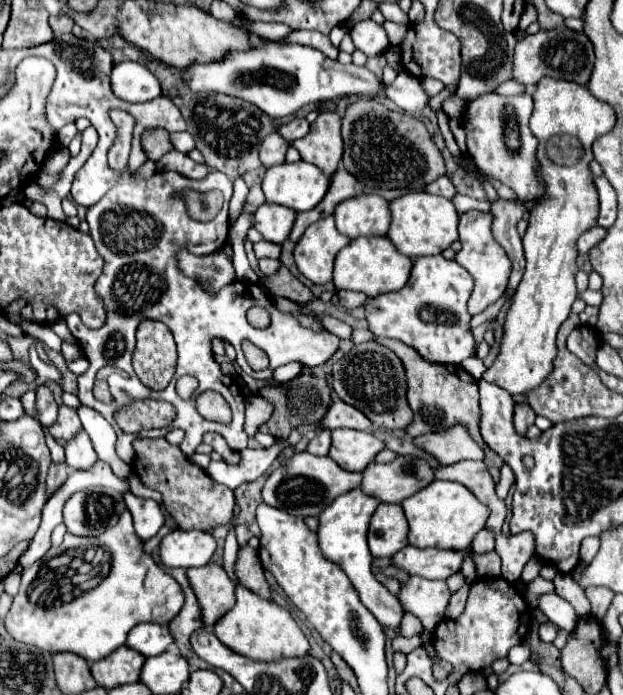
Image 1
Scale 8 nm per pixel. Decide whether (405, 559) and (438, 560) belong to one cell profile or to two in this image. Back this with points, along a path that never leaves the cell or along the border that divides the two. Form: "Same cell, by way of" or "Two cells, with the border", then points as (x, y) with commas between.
Same cell, by way of (422, 561)

